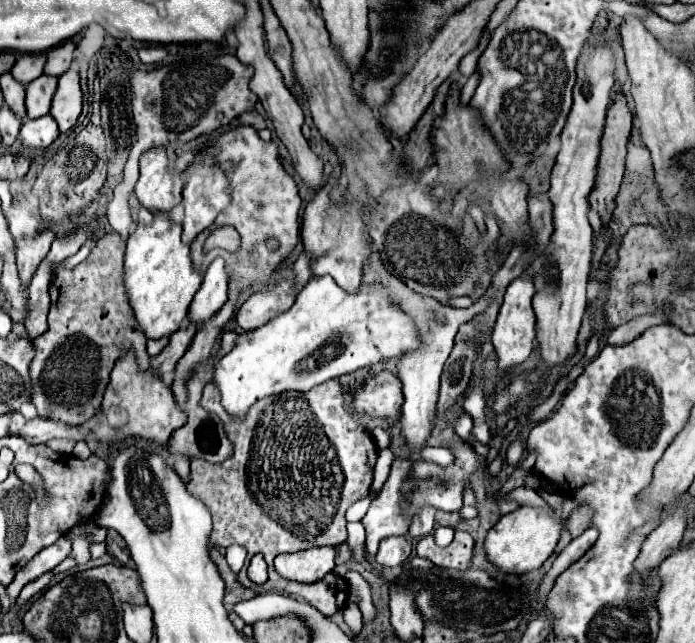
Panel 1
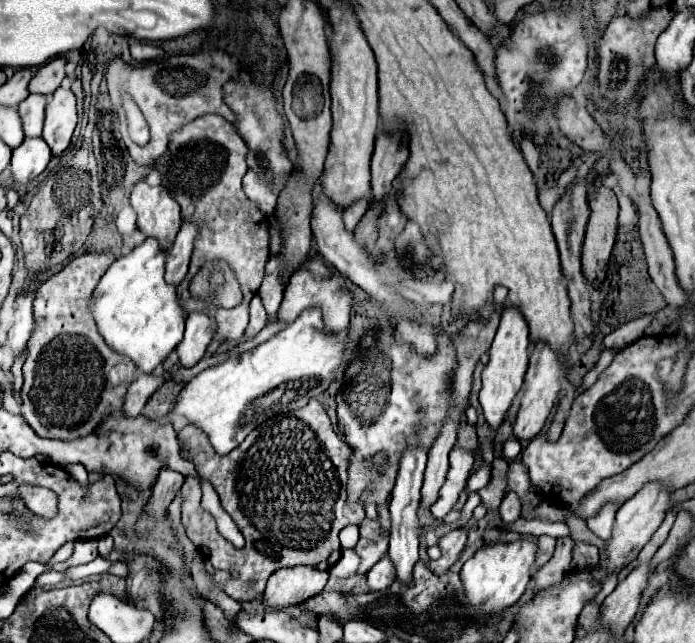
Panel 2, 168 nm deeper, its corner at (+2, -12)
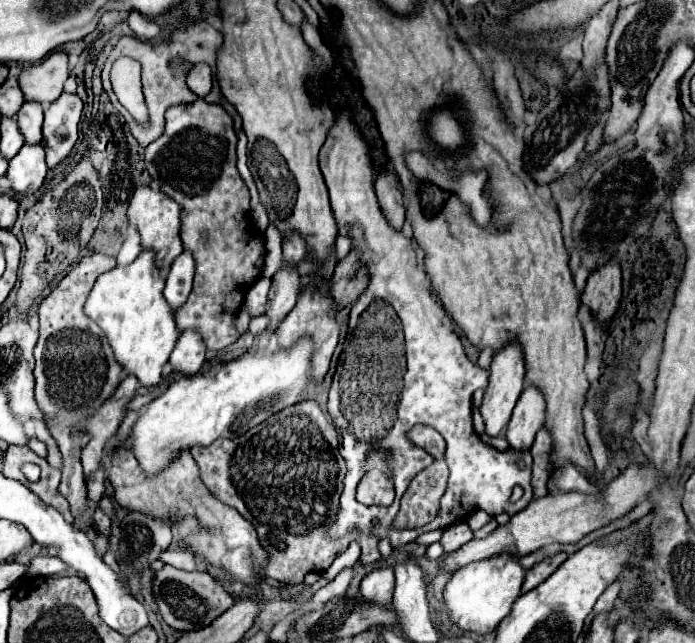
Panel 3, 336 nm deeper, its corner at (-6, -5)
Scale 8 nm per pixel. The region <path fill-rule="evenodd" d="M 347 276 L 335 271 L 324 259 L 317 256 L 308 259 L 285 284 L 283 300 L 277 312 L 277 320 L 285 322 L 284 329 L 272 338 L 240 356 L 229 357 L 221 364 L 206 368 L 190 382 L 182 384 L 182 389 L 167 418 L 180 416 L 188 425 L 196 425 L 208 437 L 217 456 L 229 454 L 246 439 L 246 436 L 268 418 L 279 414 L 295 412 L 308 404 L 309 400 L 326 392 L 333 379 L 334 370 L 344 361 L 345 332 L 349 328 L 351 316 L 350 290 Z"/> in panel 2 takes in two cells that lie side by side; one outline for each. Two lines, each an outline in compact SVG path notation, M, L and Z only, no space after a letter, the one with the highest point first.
M317 256L308 259L298 271L289 277L289 282L285 284L283 300L277 312L277 320L290 324L300 316L303 310L318 308L322 315L324 335L337 337L349 328L350 309L353 302L350 303L350 290L348 288L352 289L347 281L347 276L335 271L329 264L325 263L323 258Z
M320 309L303 310L294 322L287 324L284 329L251 352L246 351L240 356L229 357L221 364L206 368L190 382L182 384L182 389L167 418L183 417L188 425L196 425L204 432L217 456L229 454L254 428L259 427L268 418L295 412L306 406L310 399L326 392L333 379L334 370L345 362L343 359L346 348L345 335L345 333L337 337L324 335Z

